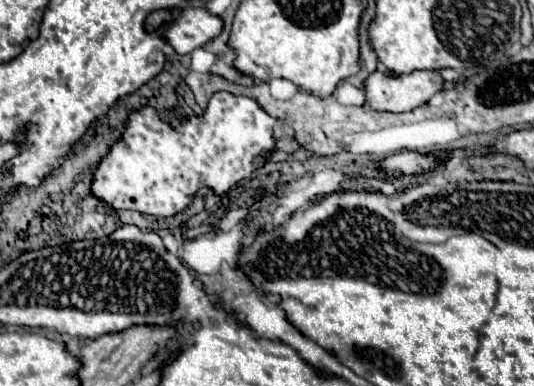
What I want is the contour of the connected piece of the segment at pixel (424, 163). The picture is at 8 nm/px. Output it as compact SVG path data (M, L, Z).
M399 153L393 157L387 157L381 163L389 173L405 173L405 175L415 175L421 171L431 171L437 167L437 161L433 157L421 157L419 153Z

